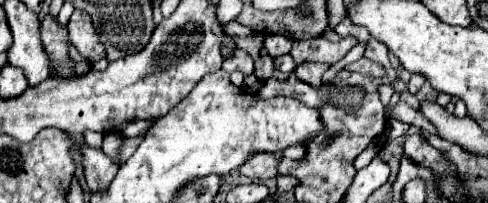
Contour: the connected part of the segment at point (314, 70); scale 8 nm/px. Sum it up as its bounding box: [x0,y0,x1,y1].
[296,64,328,86]

